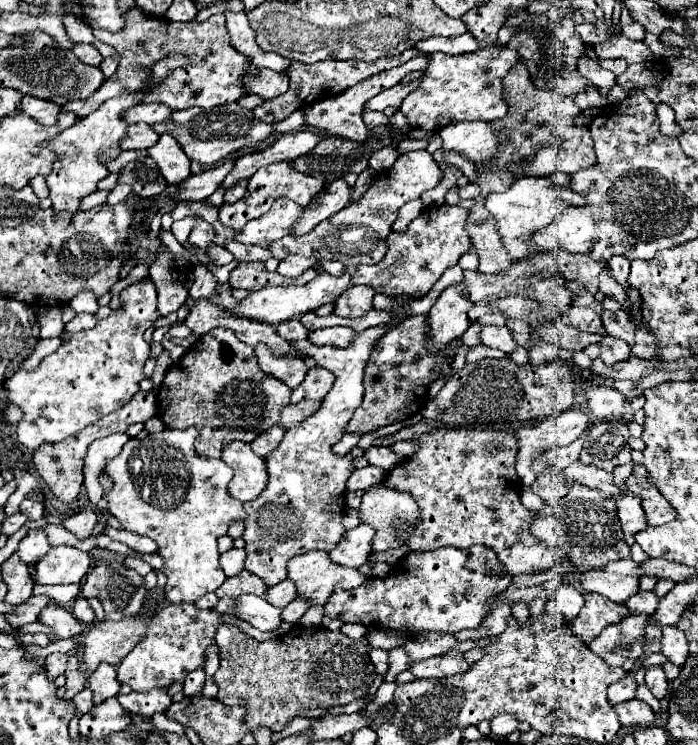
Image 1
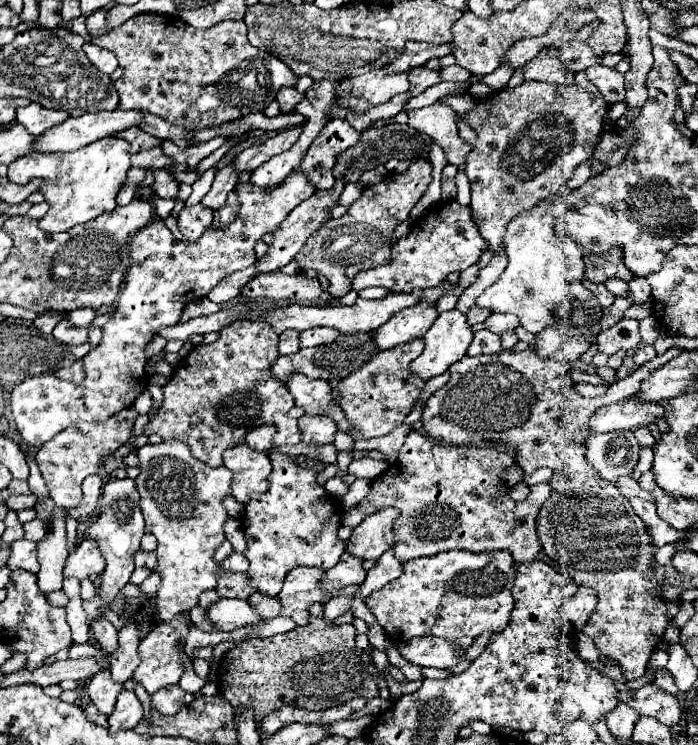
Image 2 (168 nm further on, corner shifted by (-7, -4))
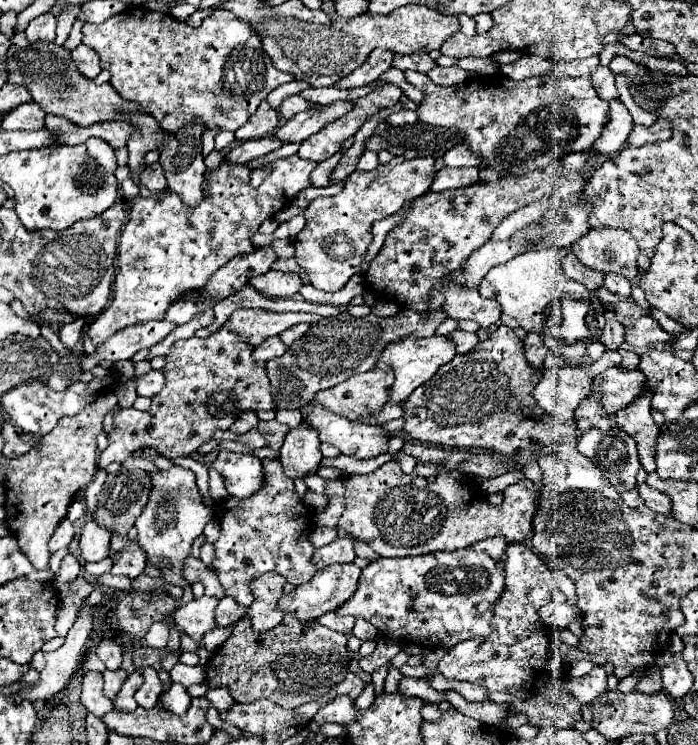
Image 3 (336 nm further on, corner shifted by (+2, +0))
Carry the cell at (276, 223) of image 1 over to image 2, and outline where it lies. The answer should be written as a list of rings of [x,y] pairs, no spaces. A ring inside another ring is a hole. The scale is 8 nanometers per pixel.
[[[296,171],[272,191],[260,189],[250,181],[238,183],[234,191],[240,201],[236,219],[224,229],[208,227],[194,243],[178,241],[162,219],[154,219],[134,233],[130,239],[132,267],[126,273],[126,285],[118,295],[110,321],[102,327],[100,345],[82,359],[86,379],[80,385],[74,385],[54,375],[40,375],[28,377],[14,387],[10,395],[12,415],[18,433],[28,445],[44,445],[74,421],[106,421],[114,413],[130,407],[146,389],[144,347],[154,337],[154,331],[176,325],[190,301],[206,297],[226,275],[250,267],[256,261],[256,241],[260,241],[264,233],[274,233],[288,213],[304,199],[312,197],[316,189],[312,189],[312,183],[304,173]]]

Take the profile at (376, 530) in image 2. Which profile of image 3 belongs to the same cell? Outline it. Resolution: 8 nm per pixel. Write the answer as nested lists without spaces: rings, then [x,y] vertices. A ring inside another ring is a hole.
[[[345,535],[345,537],[337,537],[329,545],[317,549],[315,551],[317,569],[323,569],[325,565],[331,565],[331,563],[351,563],[355,559],[355,551],[353,551],[355,541],[357,541],[355,537]]]

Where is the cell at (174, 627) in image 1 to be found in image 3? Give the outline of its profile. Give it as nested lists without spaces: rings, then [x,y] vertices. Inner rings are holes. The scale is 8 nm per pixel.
[[[143,665],[143,667],[139,667],[139,671],[143,675],[143,685],[135,693],[135,701],[139,707],[147,707],[147,709],[155,707],[161,691],[163,691],[163,683],[161,683],[161,679],[153,667]]]

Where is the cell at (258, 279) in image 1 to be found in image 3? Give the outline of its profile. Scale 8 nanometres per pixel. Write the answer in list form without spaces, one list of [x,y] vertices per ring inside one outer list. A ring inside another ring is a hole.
[[[267,271],[265,275],[259,275],[249,281],[259,293],[271,299],[287,299],[299,293],[303,287],[301,277],[297,273],[283,273],[283,271]]]

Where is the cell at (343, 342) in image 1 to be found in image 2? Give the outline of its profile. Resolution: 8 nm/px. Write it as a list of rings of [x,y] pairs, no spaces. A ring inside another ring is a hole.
[[[312,327],[300,333],[300,347],[316,347],[316,345],[326,345],[336,339],[338,331],[328,329],[328,327]]]

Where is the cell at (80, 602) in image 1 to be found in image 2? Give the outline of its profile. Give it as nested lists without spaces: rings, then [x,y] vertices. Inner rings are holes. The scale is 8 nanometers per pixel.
[[[98,619],[92,623],[92,633],[96,637],[96,641],[100,643],[100,649],[104,649],[106,653],[114,653],[116,645],[118,645],[118,633],[112,627],[110,621],[106,619]]]

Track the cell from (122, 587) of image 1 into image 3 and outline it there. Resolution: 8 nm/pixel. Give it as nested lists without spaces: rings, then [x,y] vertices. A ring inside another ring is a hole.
[[[105,669],[105,671],[103,671],[103,679],[105,679],[105,689],[103,689],[105,695],[107,695],[109,699],[115,699],[117,691],[121,689],[123,681],[127,679],[127,673],[125,673],[123,669],[117,669],[117,671]]]

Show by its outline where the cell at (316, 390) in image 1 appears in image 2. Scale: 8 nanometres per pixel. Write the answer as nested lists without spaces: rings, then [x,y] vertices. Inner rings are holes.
[[[304,415],[300,421],[300,435],[302,443],[316,443],[316,445],[326,445],[334,443],[336,435],[336,423],[330,417],[308,417]]]

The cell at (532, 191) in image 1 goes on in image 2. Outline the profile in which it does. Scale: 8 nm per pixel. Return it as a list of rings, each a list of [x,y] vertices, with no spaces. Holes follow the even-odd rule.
[[[542,201],[508,223],[504,237],[508,265],[500,279],[476,299],[476,305],[488,307],[492,313],[514,313],[520,319],[520,325],[530,333],[540,333],[546,327],[558,327],[568,333],[568,337],[594,339],[602,331],[602,309],[596,297],[594,305],[586,309],[586,299],[590,297],[582,287],[586,251],[570,237],[556,235],[554,215],[546,213],[548,205],[550,201]]]

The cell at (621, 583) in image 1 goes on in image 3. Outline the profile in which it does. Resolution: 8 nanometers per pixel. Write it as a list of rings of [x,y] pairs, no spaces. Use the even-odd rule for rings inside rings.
[[[551,599],[541,609],[541,617],[547,625],[553,625],[557,629],[565,629],[571,621],[581,617],[581,609],[577,605],[571,605],[565,599]]]

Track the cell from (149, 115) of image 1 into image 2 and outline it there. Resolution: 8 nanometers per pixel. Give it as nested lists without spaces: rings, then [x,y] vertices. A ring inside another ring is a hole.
[[[96,111],[80,117],[68,117],[62,125],[48,129],[34,141],[34,151],[58,153],[58,151],[78,151],[88,143],[104,139],[116,131],[124,131],[142,121],[142,115],[136,111]]]

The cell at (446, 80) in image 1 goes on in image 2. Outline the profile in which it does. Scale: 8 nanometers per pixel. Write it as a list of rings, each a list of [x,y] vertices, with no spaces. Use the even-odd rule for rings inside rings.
[[[438,101],[436,105],[410,111],[408,117],[410,117],[408,119],[410,127],[432,137],[444,149],[448,163],[458,167],[466,161],[466,155],[470,153],[470,145],[458,135],[456,113],[448,105]]]

